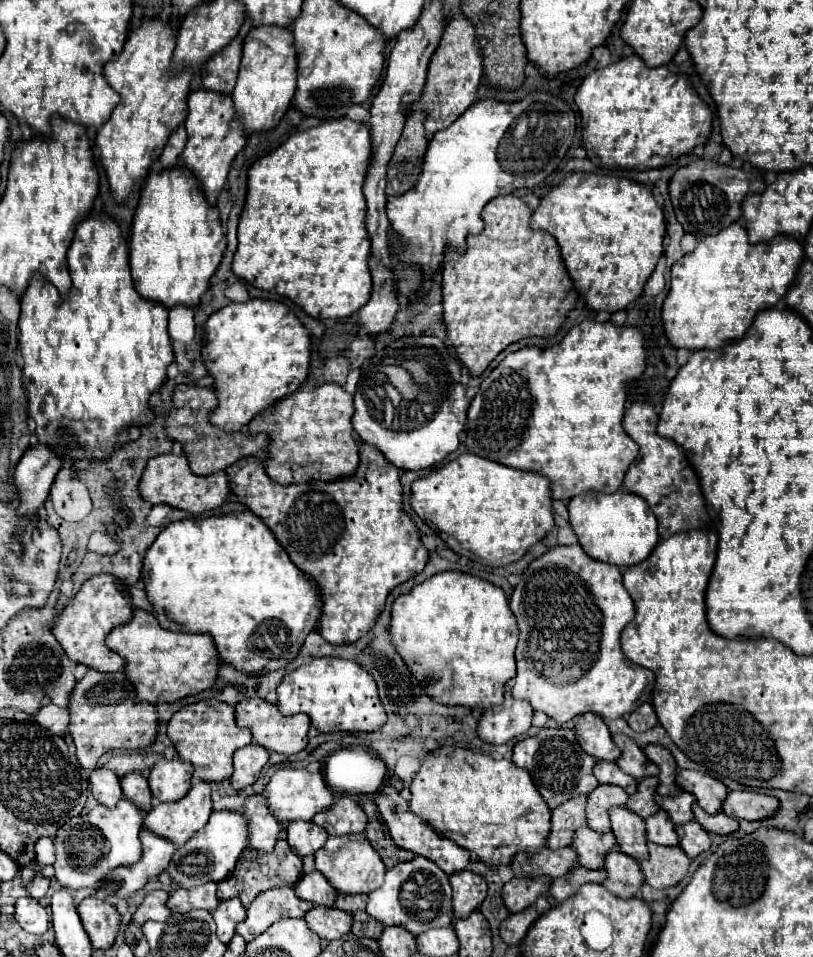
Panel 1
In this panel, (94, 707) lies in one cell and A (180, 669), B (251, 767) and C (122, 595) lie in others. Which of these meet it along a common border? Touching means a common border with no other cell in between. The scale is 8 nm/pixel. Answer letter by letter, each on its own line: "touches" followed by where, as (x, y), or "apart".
A: touches (135, 689)
B: apart
C: touches (106, 671)

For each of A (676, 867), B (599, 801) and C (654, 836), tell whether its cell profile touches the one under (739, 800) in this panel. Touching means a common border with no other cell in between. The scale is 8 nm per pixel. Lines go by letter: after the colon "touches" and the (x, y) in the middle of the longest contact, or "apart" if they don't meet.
A: apart
B: apart
C: apart

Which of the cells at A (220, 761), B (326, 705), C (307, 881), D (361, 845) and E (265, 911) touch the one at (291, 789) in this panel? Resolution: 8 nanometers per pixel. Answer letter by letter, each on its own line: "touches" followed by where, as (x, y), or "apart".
A: apart
B: apart
C: apart
D: apart
E: apart

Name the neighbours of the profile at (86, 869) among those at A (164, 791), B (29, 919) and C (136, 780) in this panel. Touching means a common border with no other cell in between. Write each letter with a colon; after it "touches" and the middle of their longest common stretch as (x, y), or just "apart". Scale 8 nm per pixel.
A: apart
B: apart
C: touches (132, 803)

